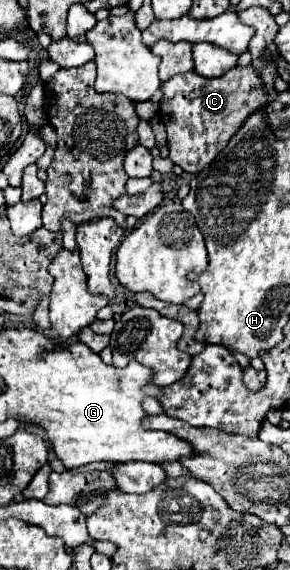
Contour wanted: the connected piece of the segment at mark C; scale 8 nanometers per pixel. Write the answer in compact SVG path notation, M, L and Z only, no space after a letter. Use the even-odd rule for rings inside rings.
M235 66L219 78L203 78L195 72L177 74L175 78L163 82L161 90L163 100L159 116L167 130L169 158L191 174L209 166L219 150L223 150L229 138L239 130L243 120L267 102L265 86L251 66Z

